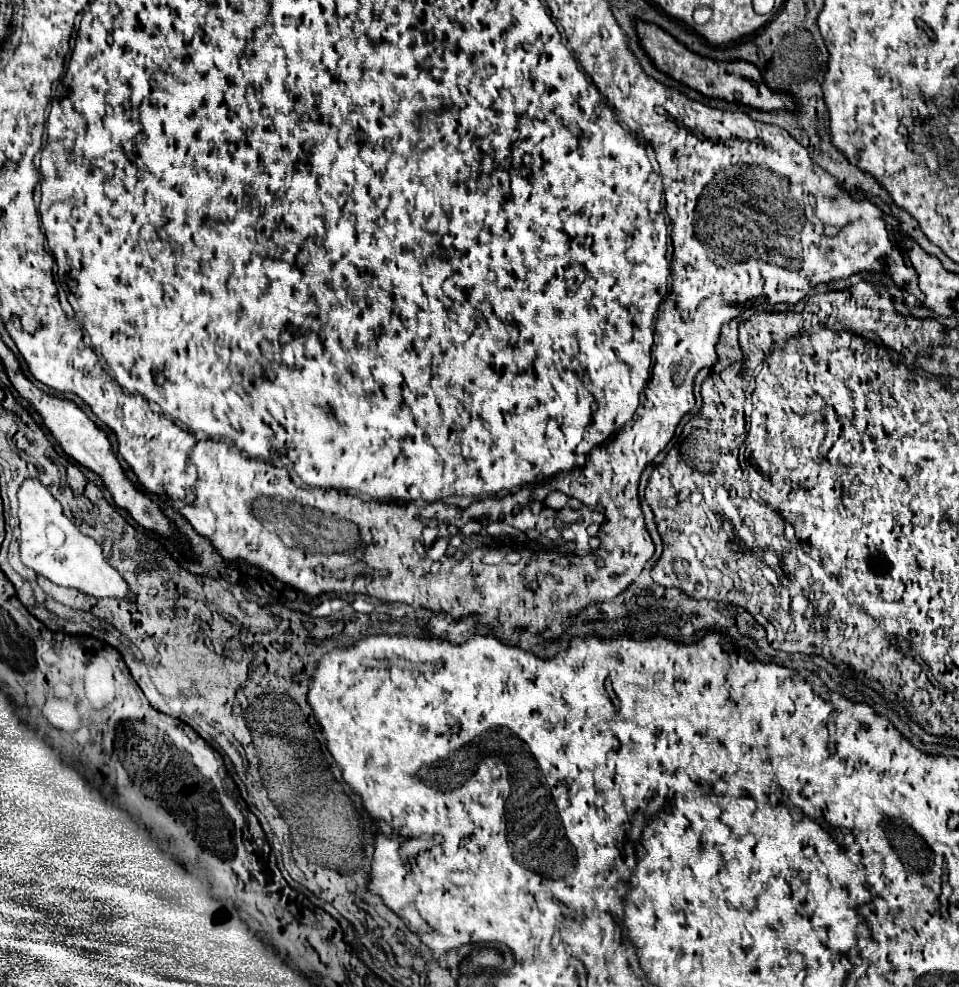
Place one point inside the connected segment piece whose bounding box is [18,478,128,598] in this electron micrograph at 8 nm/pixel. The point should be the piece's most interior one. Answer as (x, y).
(51, 544)

